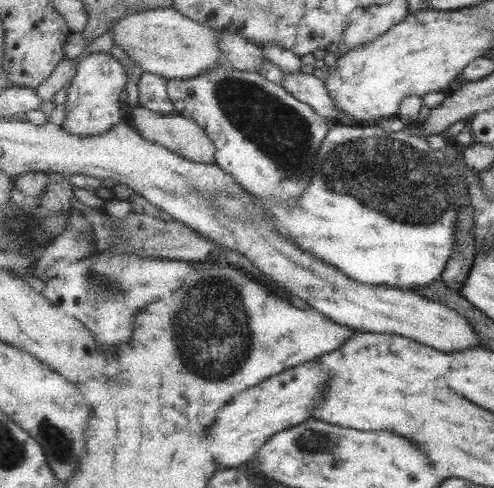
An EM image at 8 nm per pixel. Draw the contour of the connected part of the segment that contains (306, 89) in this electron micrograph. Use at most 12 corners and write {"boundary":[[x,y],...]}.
{"boundary":[[283,73],[282,85],[333,125],[348,122],[324,79]]}

